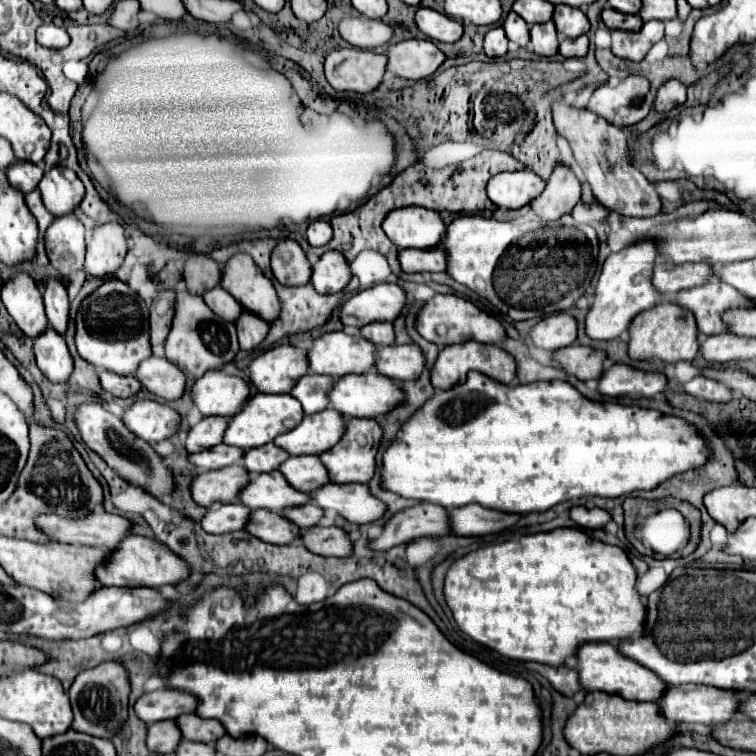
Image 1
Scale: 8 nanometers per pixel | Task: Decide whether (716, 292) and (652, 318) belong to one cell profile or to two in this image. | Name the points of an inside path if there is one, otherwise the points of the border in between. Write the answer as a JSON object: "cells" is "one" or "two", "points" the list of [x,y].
{"cells":"two","points":[[670,300],[675,305],[678,305],[683,309],[689,310],[694,315],[694,320],[696,321],[696,326],[698,332],[700,333],[700,337]]}

